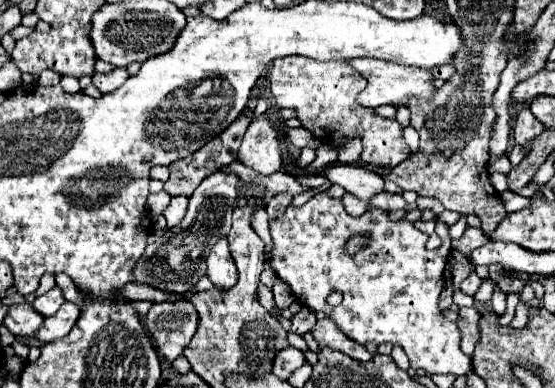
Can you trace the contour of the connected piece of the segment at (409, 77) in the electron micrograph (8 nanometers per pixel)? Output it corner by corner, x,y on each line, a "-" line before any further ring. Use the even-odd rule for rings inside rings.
355,58
351,60
351,64
369,82
367,90
363,90
357,100
361,106
369,106
369,108
377,108
383,104
401,106
401,104
407,104
409,98
431,98
431,94
435,94
437,90
435,76
429,70
419,70
415,66
399,66
395,62
379,62
375,58

